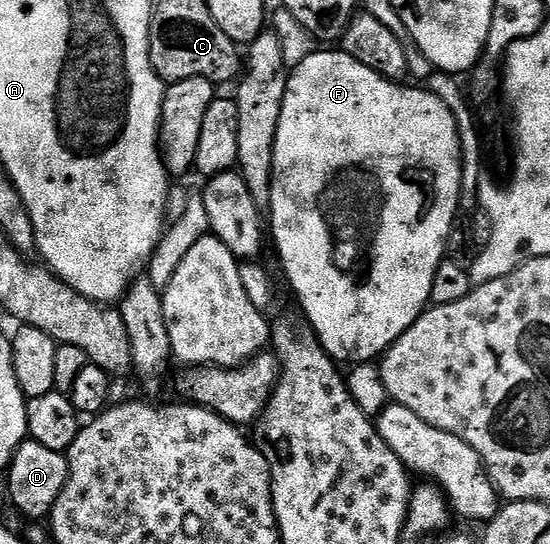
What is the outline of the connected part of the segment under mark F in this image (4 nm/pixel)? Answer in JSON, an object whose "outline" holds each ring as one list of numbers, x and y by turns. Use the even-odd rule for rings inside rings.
{"outline":[[343,51,312,53,309,57,302,58,297,65,295,62,288,75,286,99,282,103,282,115,278,119,278,135,274,143,270,241,271,244,272,241,276,244,280,265,288,276,289,287,296,292,296,297,300,300,300,309,309,321,307,324,311,332,316,334,320,346,337,363,375,362,387,353,389,347,429,308,434,287,434,271,438,271,438,267,446,259,448,236,461,212,463,155,455,115,450,107,427,87,411,89,404,84,408,83,397,83,378,75,378,71,366,67,366,63,358,63,358,59]]}

